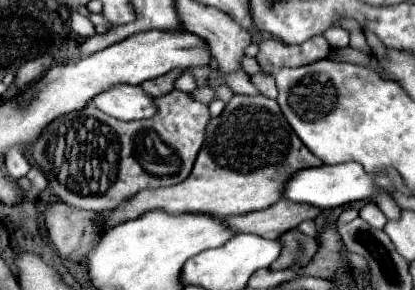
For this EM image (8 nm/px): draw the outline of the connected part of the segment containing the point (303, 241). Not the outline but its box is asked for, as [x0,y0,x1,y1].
[271,229,317,269]

